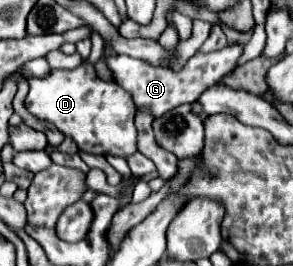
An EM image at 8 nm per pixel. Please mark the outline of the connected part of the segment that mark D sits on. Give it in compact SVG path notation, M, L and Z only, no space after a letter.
M78 65L76 69L56 69L42 79L28 79L30 93L26 109L42 121L54 123L64 135L72 137L82 151L94 155L120 155L128 157L138 151L134 115L136 107L132 97L114 81L102 81L94 67Z

